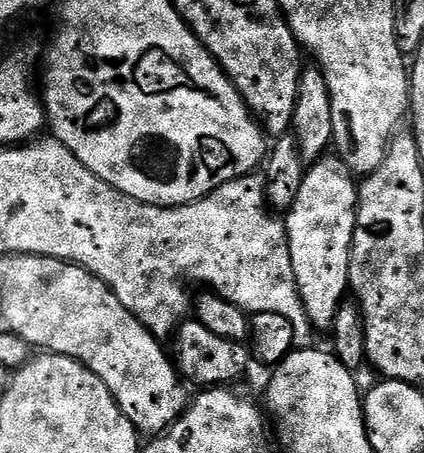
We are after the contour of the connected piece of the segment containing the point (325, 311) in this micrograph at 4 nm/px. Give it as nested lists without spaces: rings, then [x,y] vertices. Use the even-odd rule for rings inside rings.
[[[326,154],[305,171],[304,181],[298,190],[298,198],[294,202],[294,206],[287,209],[288,221],[282,224],[283,231],[288,233],[290,262],[294,266],[294,278],[298,286],[300,301],[306,310],[308,321],[317,333],[324,331],[327,333],[333,327],[335,316],[350,292],[348,275],[350,274],[350,258],[352,257],[352,243],[356,229],[357,207],[357,177],[340,161],[339,156]]]

